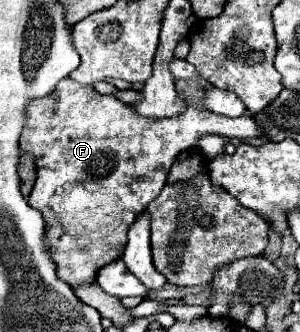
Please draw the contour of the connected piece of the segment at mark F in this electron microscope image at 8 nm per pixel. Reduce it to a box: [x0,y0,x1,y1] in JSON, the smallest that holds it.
[19,76,263,288]

